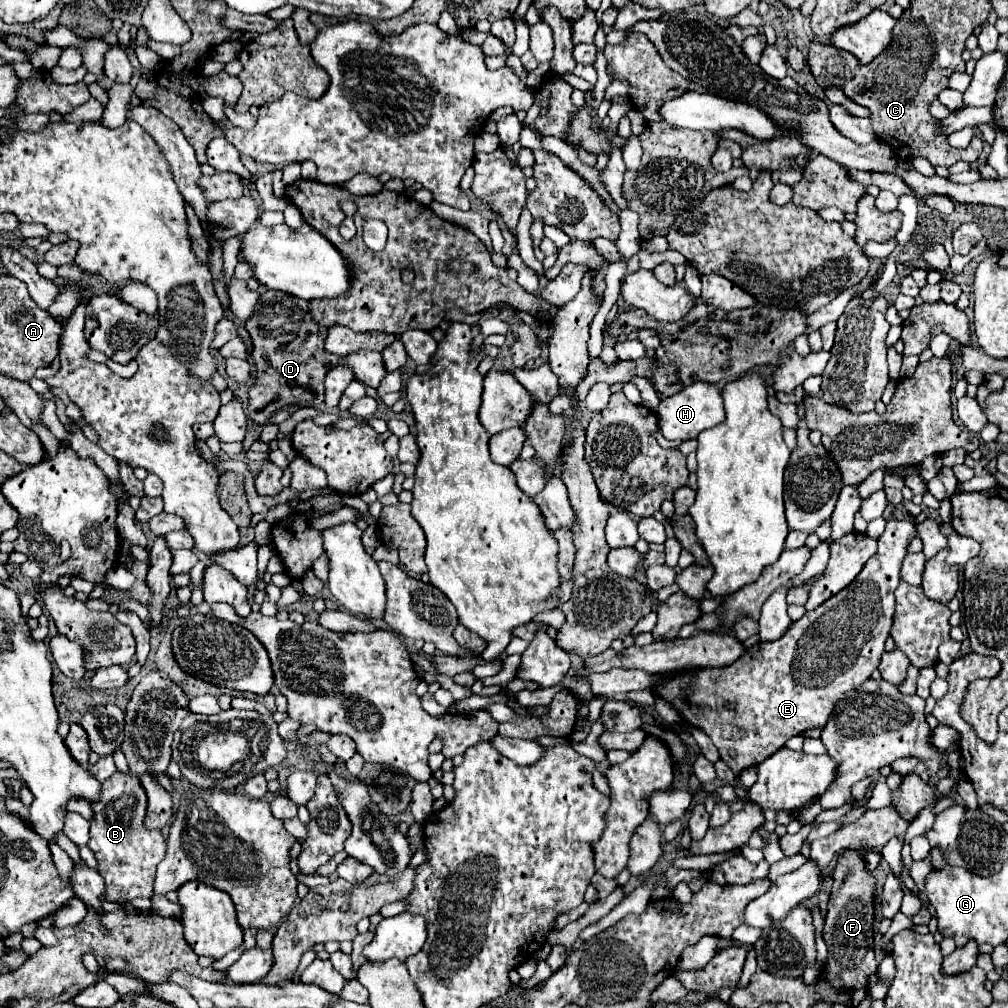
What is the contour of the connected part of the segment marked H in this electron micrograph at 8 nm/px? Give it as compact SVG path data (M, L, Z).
M709 382L691 384L689 388L681 390L679 394L663 398L661 404L659 404L659 408L657 408L657 414L659 414L661 432L663 432L663 436L667 440L691 440L701 430L713 428L713 426L717 426L717 424L721 424L725 420L725 410L723 410L721 394Z

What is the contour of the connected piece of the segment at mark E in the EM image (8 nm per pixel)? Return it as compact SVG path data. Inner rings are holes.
M889 520L885 532L883 532L883 534L879 536L879 540L877 540L877 542L879 542L877 554L867 560L865 568L857 574L857 580L853 580L853 584L849 584L849 586L843 588L839 594L835 594L833 598L829 598L827 602L823 602L819 608L805 612L805 616L799 618L799 620L795 620L795 622L789 626L789 630L787 630L779 640L759 642L759 644L751 646L739 660L735 660L731 666L725 666L725 668L699 668L699 670L695 668L695 670L673 672L673 674L655 674L655 676L653 676L653 686L651 686L651 690L653 690L659 698L663 698L665 702L669 702L675 710L681 710L681 706L683 706L683 720L685 720L687 724L703 730L703 732L713 740L713 744L719 748L721 760L725 760L735 774L739 774L739 772L745 770L745 768L751 768L751 766L761 764L765 758L769 758L771 754L775 754L779 748L783 748L785 742L787 742L791 736L803 734L803 732L809 730L809 728L823 728L823 726L827 724L831 712L835 710L837 702L839 702L847 692L859 688L865 680L869 680L871 674L873 674L873 670L877 670L877 666L879 666L879 662L881 662L881 656L883 656L883 652L885 652L883 646L885 646L885 642L887 642L887 638L889 638L889 634L891 634L891 626L893 626L893 614L895 614L895 594L893 594L893 592L895 592L895 588L897 588L899 582L901 582L901 574L899 574L899 572L901 572L901 562L903 562L903 558L905 558L905 554L907 554L907 544L909 544L909 540L911 540L915 534L917 534L917 530L915 530L915 524L913 524L911 520ZM729 750L735 750L737 754L735 754L735 756L729 756Z

